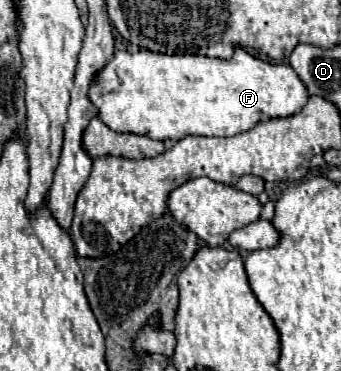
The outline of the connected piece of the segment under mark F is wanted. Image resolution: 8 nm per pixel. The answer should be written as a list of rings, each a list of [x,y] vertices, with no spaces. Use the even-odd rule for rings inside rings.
[[[141,49],[137,53],[117,51],[113,55],[113,61],[109,61],[103,69],[99,69],[99,73],[95,73],[87,97],[95,105],[99,121],[103,121],[115,133],[151,133],[151,139],[157,141],[179,141],[187,135],[231,137],[249,131],[259,121],[295,115],[309,99],[305,85],[289,65],[255,59],[243,49],[235,49],[235,55],[231,59],[211,59],[203,55],[163,55],[147,49]]]

